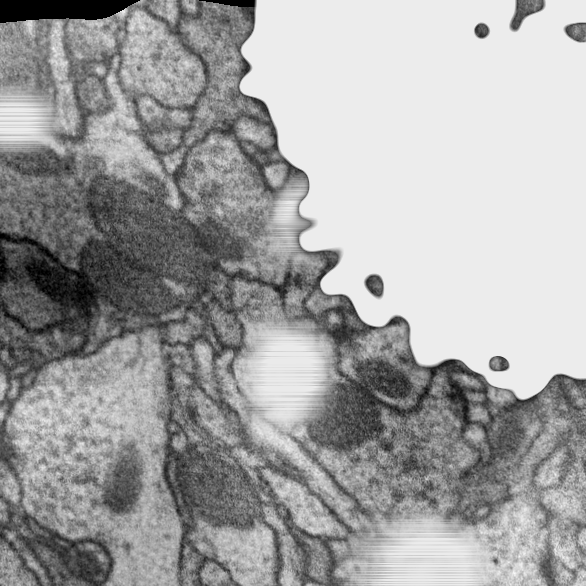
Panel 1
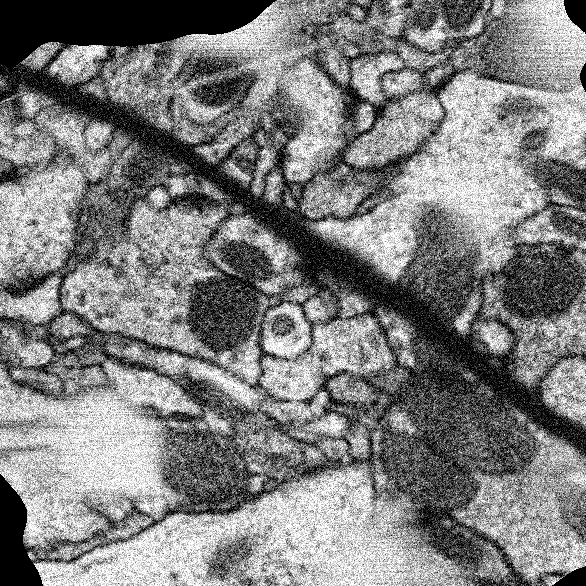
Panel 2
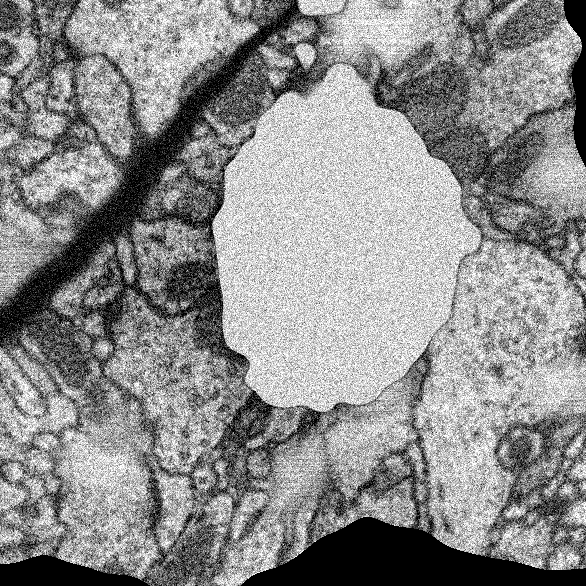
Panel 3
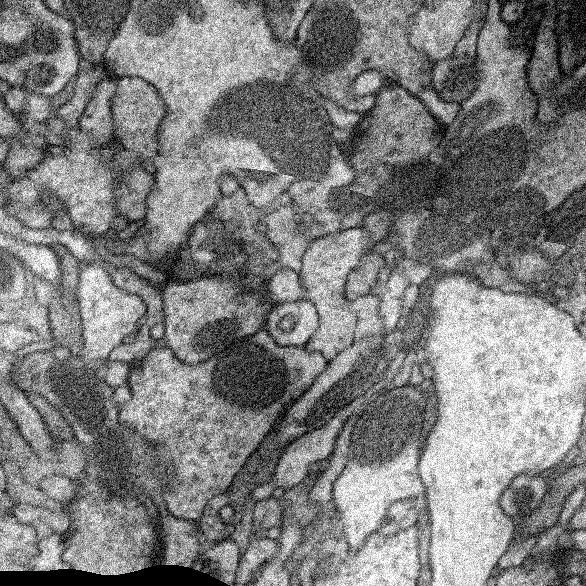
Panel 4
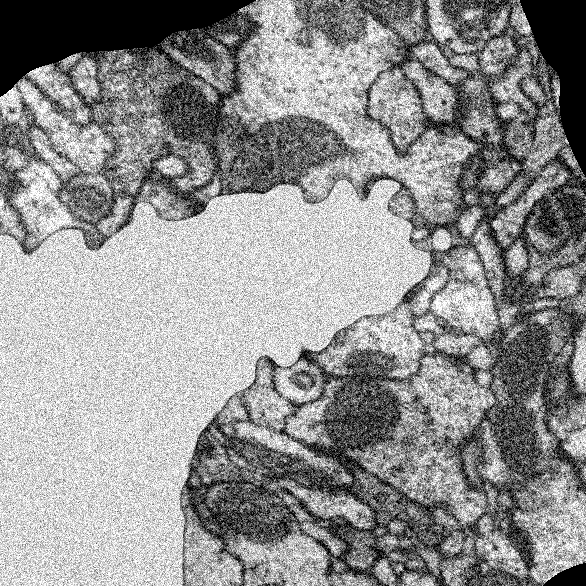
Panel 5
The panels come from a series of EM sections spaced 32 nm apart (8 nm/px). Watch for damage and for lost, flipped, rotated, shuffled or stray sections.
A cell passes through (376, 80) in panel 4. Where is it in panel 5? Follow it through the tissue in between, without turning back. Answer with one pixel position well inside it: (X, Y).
(171, 167)

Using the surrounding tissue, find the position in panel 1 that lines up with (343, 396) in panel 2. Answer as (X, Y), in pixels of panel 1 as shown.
(221, 333)

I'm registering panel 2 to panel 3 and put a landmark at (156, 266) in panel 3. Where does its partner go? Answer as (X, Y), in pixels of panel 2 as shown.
(253, 230)

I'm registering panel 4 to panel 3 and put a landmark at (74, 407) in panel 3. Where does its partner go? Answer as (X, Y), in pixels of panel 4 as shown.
(88, 453)

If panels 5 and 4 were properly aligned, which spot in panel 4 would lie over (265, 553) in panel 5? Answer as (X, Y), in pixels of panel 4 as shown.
(392, 467)

